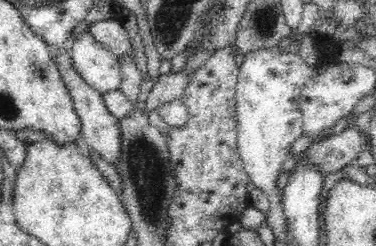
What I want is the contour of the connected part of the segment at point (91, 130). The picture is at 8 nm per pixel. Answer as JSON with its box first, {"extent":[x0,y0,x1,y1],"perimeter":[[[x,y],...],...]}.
{"extent":[55,48,121,165],"perimeter":[[[68,48],[59,50],[55,60],[57,69],[60,70],[61,79],[69,90],[69,95],[72,97],[73,105],[81,122],[81,139],[85,141],[91,151],[97,151],[107,163],[115,165],[121,157],[121,128],[119,128],[117,118],[109,113],[103,94],[86,84],[73,67]]]}

